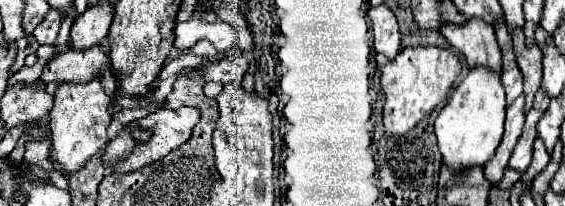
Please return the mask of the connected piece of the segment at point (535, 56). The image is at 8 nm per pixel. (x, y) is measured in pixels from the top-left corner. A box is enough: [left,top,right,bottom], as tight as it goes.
[513,29,541,113]

